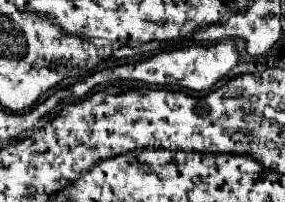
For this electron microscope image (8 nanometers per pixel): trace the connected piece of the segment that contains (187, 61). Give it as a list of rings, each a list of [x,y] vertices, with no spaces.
[[[224,40],[224,42],[218,42],[218,44],[210,44],[210,46],[188,46],[188,48],[162,52],[162,54],[155,54],[150,56],[150,58],[144,58],[144,60],[138,60],[138,62],[130,62],[130,64],[124,64],[124,66],[98,70],[98,72],[90,74],[88,78],[84,78],[82,82],[76,82],[70,90],[76,88],[76,96],[84,96],[86,92],[92,90],[92,86],[96,86],[100,82],[122,78],[122,80],[140,80],[144,84],[154,86],[166,86],[166,84],[174,82],[180,88],[188,88],[188,90],[200,92],[200,90],[208,90],[214,82],[218,82],[222,76],[226,76],[236,64],[238,64],[238,52],[236,52],[232,42]]]

